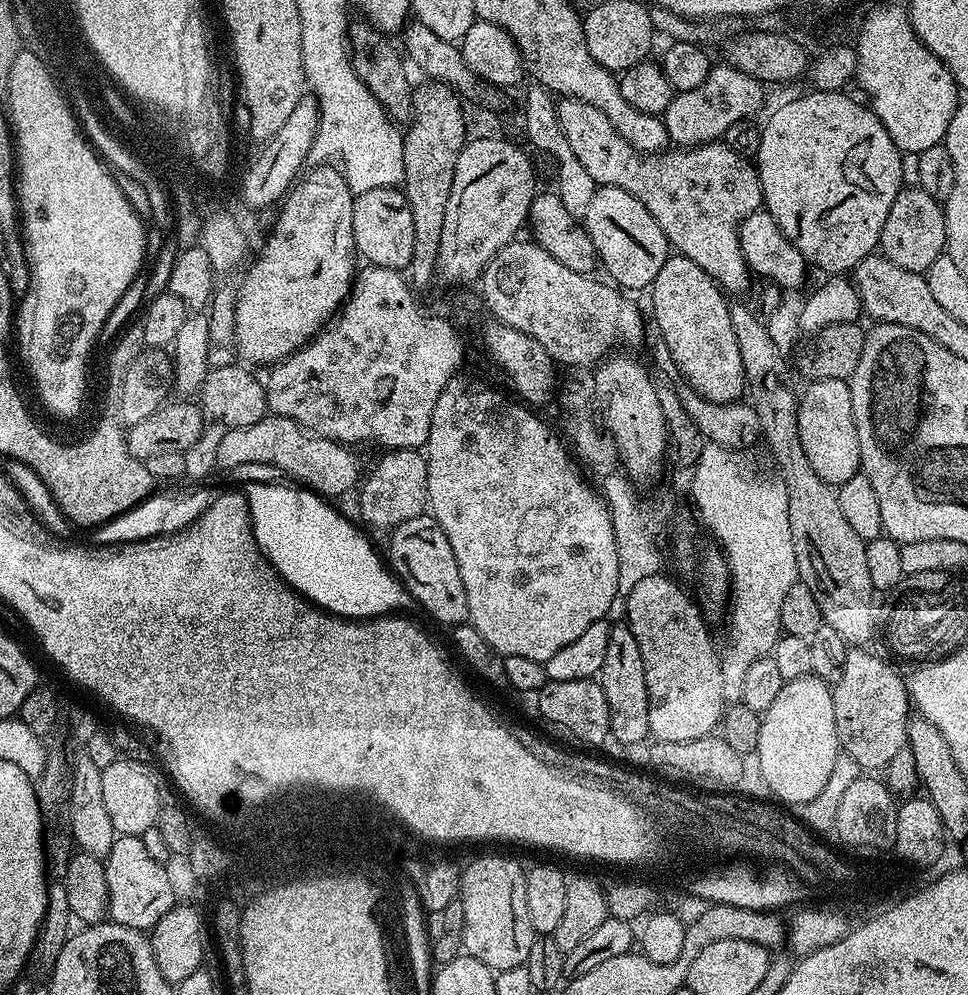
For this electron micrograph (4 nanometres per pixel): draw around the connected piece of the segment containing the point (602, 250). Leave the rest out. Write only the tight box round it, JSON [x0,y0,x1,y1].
[582,186,670,290]

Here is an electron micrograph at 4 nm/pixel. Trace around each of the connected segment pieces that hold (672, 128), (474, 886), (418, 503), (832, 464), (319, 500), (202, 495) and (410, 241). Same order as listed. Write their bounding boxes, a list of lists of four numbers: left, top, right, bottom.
[[662,62,765,148],[458,856,538,973],[359,448,428,530],[798,379,861,486],[243,482,415,619],[90,488,220,547],[352,186,414,269]]

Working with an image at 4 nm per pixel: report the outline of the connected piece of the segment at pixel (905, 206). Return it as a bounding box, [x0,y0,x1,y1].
[878,186,946,274]

